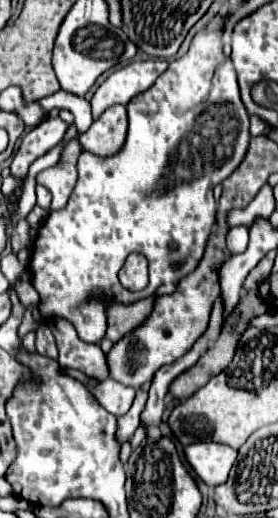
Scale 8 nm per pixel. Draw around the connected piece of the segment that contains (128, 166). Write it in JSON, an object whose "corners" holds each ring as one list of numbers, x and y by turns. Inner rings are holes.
{"corners":[[218,22,216,26,206,26,204,32,198,32,190,44,190,50,188,54,184,54,180,60,174,60,168,70,164,74,158,76,158,82,154,82,154,86,142,94,138,94,138,98,132,98,130,104,128,104,128,120,130,120,130,126,128,126,128,136,126,136,126,142,122,146,122,150,116,154,116,156,110,156,110,158,100,158,100,156,94,156,94,154,88,154,88,152,82,152,80,158,78,158,78,182,76,182,76,188,66,204,66,208,62,210,56,210,56,212,50,212,48,220,44,222,44,226,40,228,38,232,38,238,36,238,36,244,34,244,34,252,32,252,32,260,30,260,30,270,32,270,32,284,34,288,38,290,42,302,40,302,40,312,48,318,48,316,60,316,60,318,66,318,74,324,78,336,84,340,84,342,100,342,106,334,106,326,108,326,108,304,110,302,120,302,120,304,132,304,140,298,146,298,150,294,154,294,154,290,166,282,178,282,182,276,186,276,188,272,192,272,200,258,204,256,204,246,206,246,206,240,208,236,212,234,212,226,216,222,216,202,214,198,210,198,210,192,212,188,222,182,226,176,230,176,232,170,236,170,236,166,242,162,246,150,248,150,248,140,250,140,250,132,248,132,248,114,246,114,246,108,240,100,240,92,238,92,238,82,230,84,230,94,228,92,214,92,214,70,220,68,222,64,226,62,226,56,222,52,222,22],[170,242,176,242,178,244,178,250,172,252,168,248],[130,252,140,252,148,258,150,262,150,284,140,290,140,292,126,292,126,288,118,282,118,270,122,268,126,256]]}

